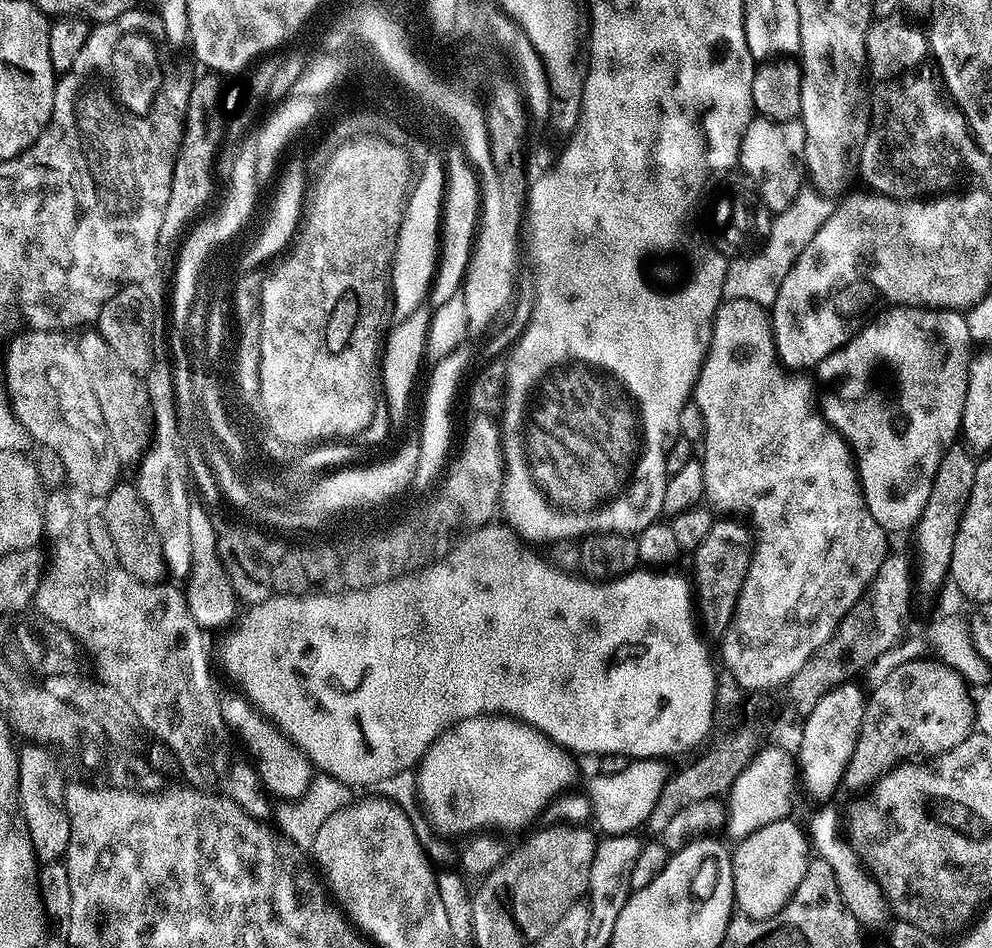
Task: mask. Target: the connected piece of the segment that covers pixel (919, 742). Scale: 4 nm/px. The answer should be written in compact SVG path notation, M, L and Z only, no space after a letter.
M935 658L928 660L908 660L888 672L880 680L880 685L866 696L862 726L858 730L858 742L854 742L854 754L844 771L843 787L860 788L871 785L889 769L913 758L935 758L946 750L958 746L958 742L973 735L976 723L976 705L970 685L960 673Z

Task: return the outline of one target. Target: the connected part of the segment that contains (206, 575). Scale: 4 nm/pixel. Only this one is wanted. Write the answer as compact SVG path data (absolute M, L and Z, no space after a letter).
M196 502L189 503L188 522L190 526L190 558L192 565L188 570L186 583L188 588L183 589L186 602L190 606L190 614L194 614L194 622L198 622L201 628L211 630L227 620L233 621L238 614L238 601L234 590L230 586L230 578L226 578L226 570L218 558L217 525L212 525L208 512L202 505Z

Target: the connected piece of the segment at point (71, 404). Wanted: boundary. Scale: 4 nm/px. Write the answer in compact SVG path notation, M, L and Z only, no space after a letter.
M21 330L7 341L8 353L4 356L3 387L8 390L8 400L12 403L14 414L26 430L30 430L36 444L50 446L62 458L66 465L68 484L89 498L103 498L121 479L122 465L110 446L106 426L102 422L102 409L98 407L98 398L90 383L90 374L82 363L80 352L73 341L67 340L64 332L45 332L39 330Z

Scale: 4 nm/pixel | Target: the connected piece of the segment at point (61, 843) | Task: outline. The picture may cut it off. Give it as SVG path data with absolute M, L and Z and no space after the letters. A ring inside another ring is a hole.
M25 743L18 752L18 794L20 813L32 839L36 859L40 864L63 861L70 842L70 818L66 814L64 785L66 777L55 756L37 744ZM24 747L24 748L23 748Z

